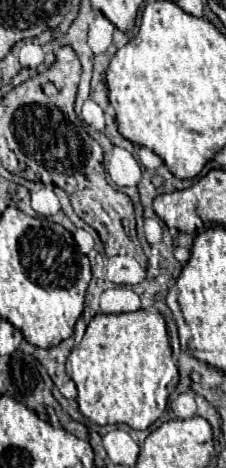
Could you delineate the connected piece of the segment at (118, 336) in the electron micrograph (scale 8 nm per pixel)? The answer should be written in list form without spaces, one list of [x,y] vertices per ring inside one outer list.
[[[136,310],[130,314],[96,314],[86,328],[78,348],[66,360],[66,370],[78,388],[80,412],[94,424],[128,424],[134,430],[146,430],[166,410],[170,392],[178,384],[178,368],[172,360],[170,340],[162,314]]]

